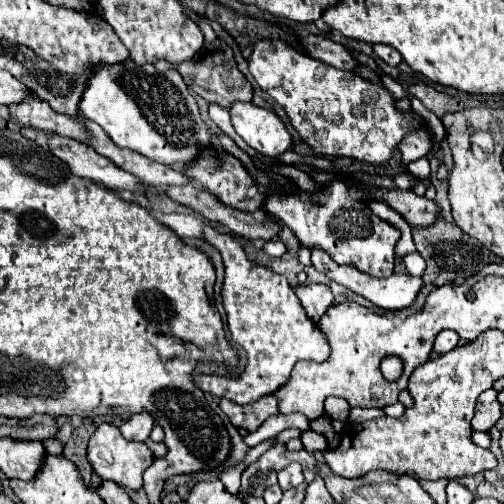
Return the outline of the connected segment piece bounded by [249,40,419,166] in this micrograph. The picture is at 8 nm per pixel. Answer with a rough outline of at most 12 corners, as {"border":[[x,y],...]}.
{"border":[[285,40],[249,72],[323,156],[379,166],[419,126],[385,86]]}

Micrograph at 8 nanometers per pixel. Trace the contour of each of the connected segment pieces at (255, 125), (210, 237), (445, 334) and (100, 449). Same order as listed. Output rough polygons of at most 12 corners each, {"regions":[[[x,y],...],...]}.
{"regions":[[[249,102],[229,112],[235,132],[275,160],[293,138],[275,112]],[[237,240],[221,252],[239,376],[195,376],[203,392],[251,404],[295,362],[327,360],[327,340],[281,274]],[[457,332],[437,334],[433,350],[447,354],[459,342]],[[101,424],[87,460],[103,478],[139,490],[155,462],[143,442]]]}

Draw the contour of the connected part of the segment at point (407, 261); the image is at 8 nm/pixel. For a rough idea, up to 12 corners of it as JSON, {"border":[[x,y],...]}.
{"border":[[419,252],[405,254],[409,274],[423,276],[425,260]]}

